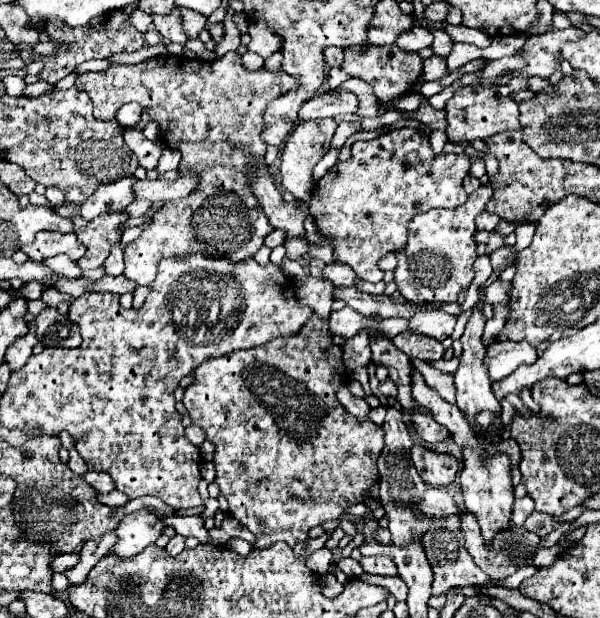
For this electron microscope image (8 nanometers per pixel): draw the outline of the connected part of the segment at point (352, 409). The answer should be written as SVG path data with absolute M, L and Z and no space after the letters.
M341 385L341 387L339 387L337 397L339 397L339 403L343 403L343 407L345 407L351 415L355 415L355 417L359 417L359 419L365 419L365 415L369 413L369 405L367 405L363 399L351 395L347 385Z

